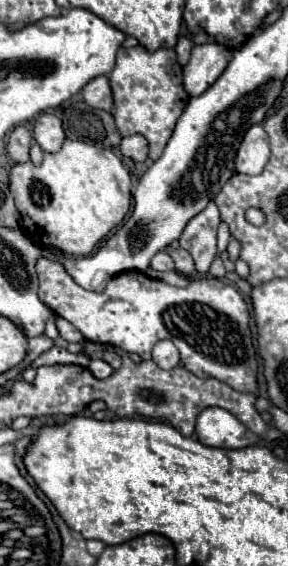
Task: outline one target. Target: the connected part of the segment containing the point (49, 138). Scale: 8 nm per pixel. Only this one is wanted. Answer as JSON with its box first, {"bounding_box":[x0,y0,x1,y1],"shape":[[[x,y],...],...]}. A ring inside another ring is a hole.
{"bounding_box":[33,113,65,153],"shape":[[[41,113],[35,119],[33,137],[37,139],[37,143],[41,145],[43,151],[49,151],[49,153],[59,151],[59,147],[65,141],[65,131],[63,131],[61,119],[53,113]]]}

